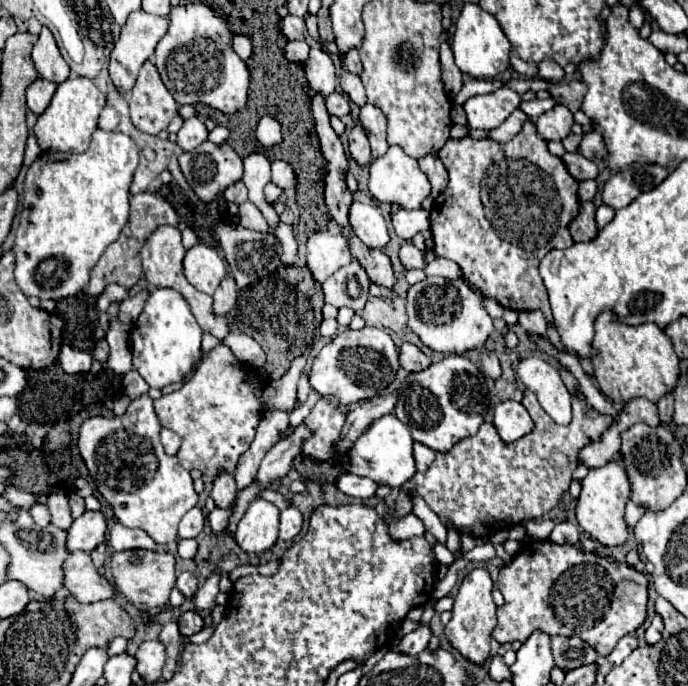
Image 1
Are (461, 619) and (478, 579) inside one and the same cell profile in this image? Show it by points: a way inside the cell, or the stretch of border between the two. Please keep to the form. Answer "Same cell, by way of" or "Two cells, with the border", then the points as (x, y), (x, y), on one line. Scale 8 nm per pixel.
Same cell, by way of (467, 614)

